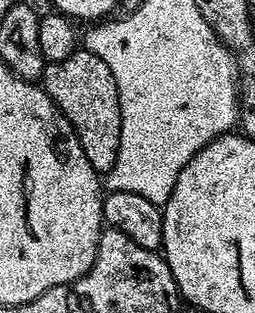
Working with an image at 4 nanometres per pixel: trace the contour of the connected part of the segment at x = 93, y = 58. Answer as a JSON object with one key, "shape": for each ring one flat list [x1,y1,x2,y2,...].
{"shape":[[77,50,70,54,70,58,62,58,62,62,45,63,42,87,78,134,78,142,82,142,82,150,90,166,94,166,96,172,107,174,114,162,118,162,122,134,118,86,114,82,114,74,110,74,110,66,106,66,98,54]]}

